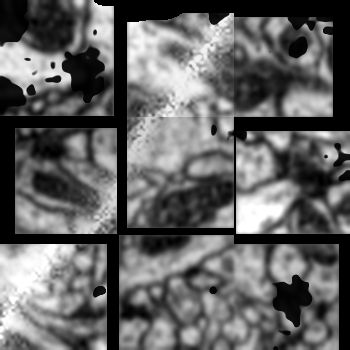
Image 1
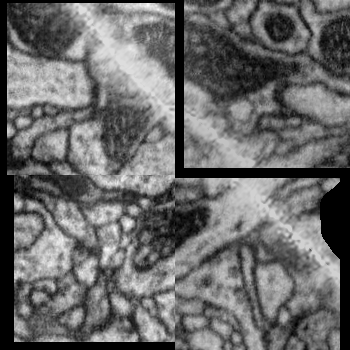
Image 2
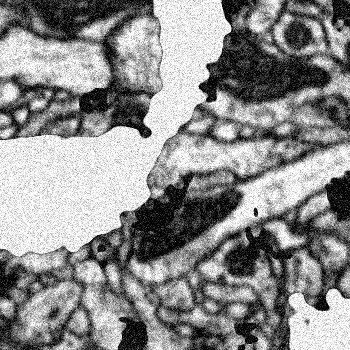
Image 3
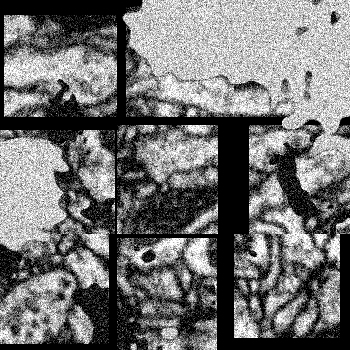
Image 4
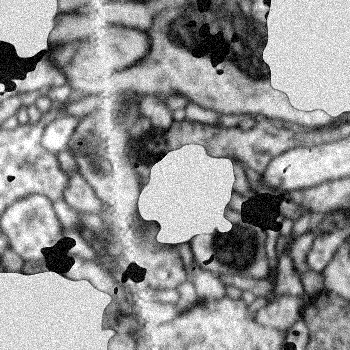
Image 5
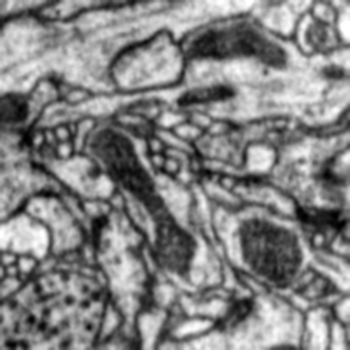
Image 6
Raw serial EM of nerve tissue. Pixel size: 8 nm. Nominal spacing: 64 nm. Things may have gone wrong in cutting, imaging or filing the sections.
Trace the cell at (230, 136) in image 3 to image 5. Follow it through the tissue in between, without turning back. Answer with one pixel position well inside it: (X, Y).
(195, 112)

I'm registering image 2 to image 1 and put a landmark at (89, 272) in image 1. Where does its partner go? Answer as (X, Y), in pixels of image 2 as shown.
(91, 279)

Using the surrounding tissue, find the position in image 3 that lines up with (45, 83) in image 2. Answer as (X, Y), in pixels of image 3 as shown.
(57, 65)

